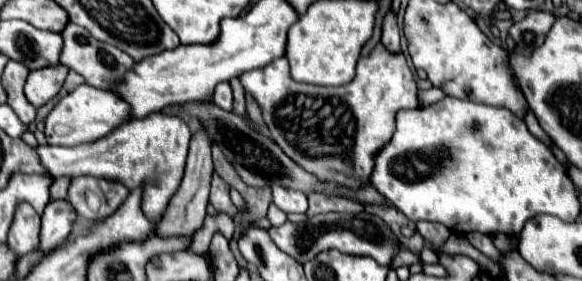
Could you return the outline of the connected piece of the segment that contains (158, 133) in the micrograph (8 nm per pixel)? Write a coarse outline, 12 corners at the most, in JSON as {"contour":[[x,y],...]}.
{"contour":[[150,113],[78,147],[40,145],[54,177],[144,185],[156,223],[180,187],[190,129]]}

